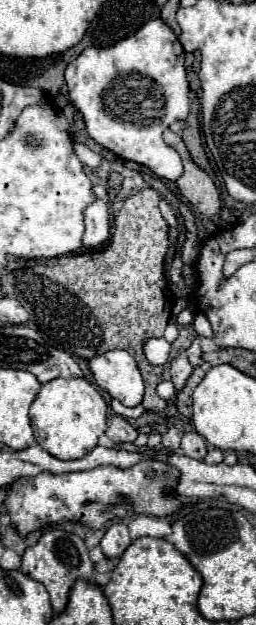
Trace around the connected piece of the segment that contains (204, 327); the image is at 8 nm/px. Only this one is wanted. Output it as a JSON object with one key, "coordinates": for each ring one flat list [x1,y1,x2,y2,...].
{"coordinates":[[202,312,194,314,194,322,192,322,192,330,201,337,213,338,212,326,208,322,208,318]]}

